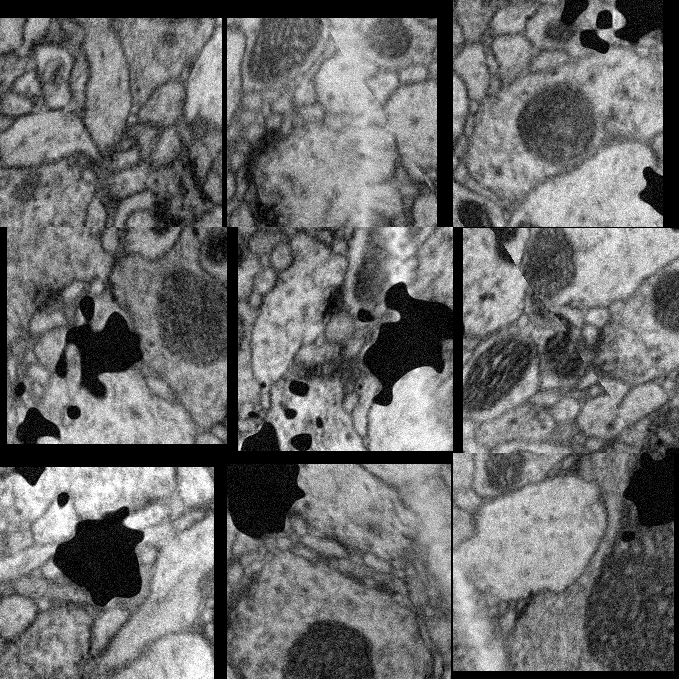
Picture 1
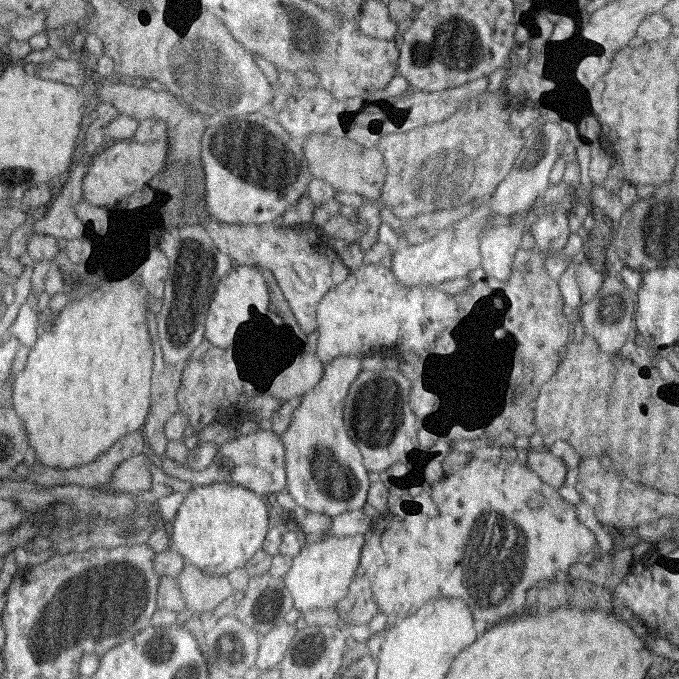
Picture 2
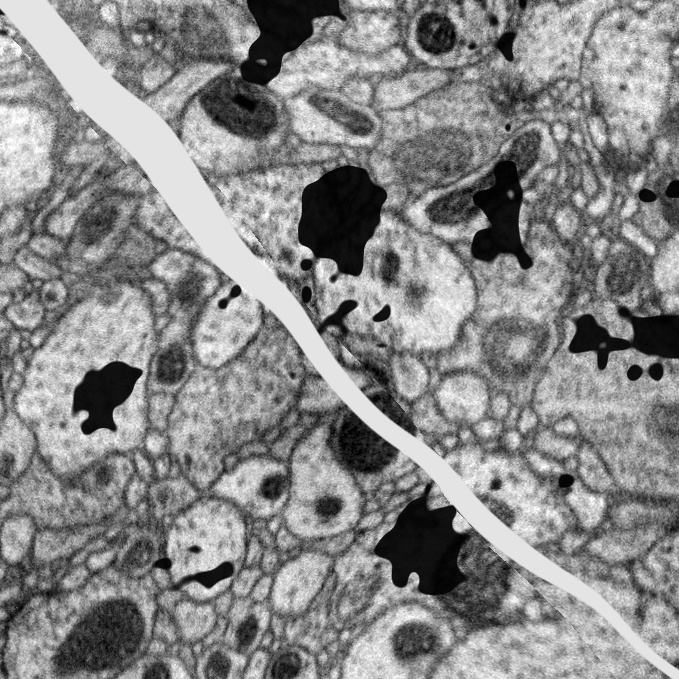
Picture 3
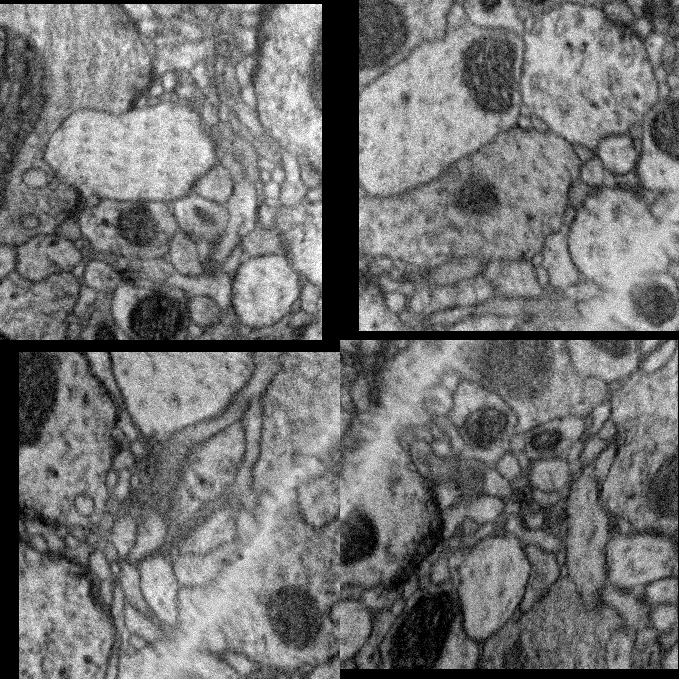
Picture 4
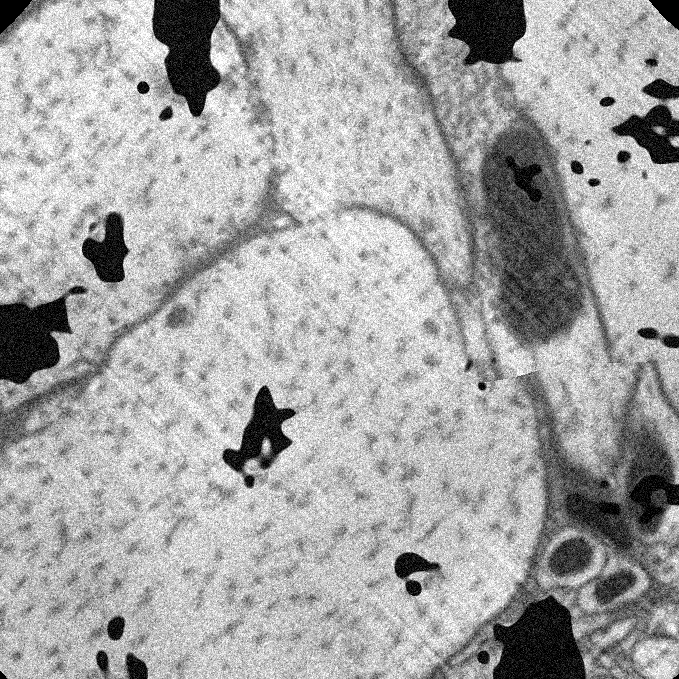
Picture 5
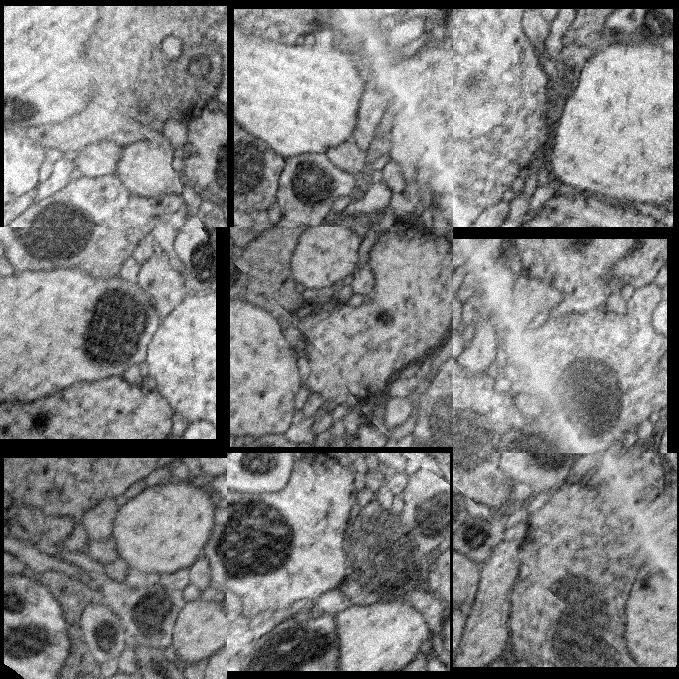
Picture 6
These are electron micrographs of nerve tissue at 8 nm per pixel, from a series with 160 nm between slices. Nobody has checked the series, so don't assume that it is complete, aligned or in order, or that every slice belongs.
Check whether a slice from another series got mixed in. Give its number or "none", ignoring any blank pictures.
5

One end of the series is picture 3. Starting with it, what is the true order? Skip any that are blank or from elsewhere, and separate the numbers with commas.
3, 2, 1, 4, 6

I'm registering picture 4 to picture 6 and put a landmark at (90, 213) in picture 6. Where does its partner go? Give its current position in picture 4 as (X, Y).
(1, 322)

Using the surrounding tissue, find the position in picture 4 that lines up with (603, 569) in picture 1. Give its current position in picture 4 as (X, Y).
(32, 121)

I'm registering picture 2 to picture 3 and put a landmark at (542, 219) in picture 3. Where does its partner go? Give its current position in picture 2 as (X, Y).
(534, 252)

